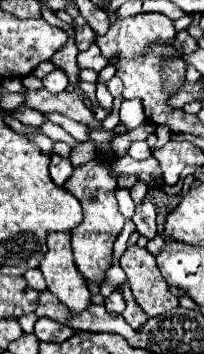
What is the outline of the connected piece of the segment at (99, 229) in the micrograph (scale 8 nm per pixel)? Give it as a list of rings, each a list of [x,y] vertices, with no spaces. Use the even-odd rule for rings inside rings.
[[[91,159],[85,165],[79,165],[73,169],[73,175],[67,179],[65,189],[71,191],[81,207],[83,207],[83,221],[71,231],[71,243],[73,243],[73,255],[75,263],[81,271],[81,275],[87,281],[97,281],[99,285],[103,283],[103,275],[111,265],[111,253],[113,253],[113,243],[119,235],[119,231],[125,225],[123,215],[117,211],[117,197],[115,197],[115,175],[111,173],[111,167],[105,165],[99,159]]]

